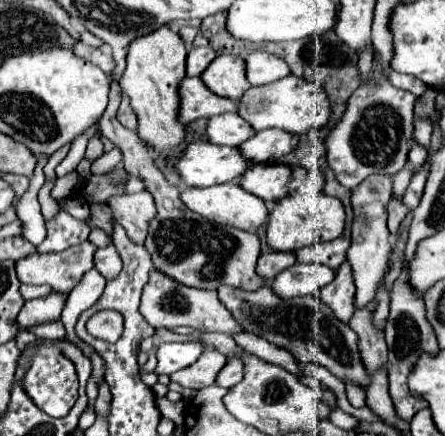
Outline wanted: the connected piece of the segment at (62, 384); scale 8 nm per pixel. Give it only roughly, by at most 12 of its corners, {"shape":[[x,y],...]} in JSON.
{"shape":[[39,347],[23,379],[49,417],[77,401],[75,365],[57,347]]}

